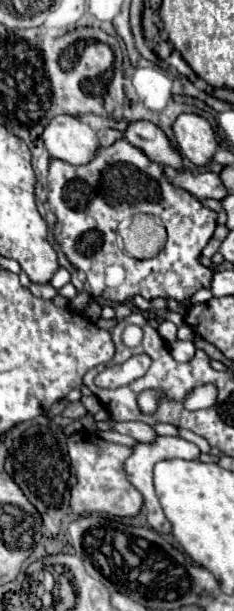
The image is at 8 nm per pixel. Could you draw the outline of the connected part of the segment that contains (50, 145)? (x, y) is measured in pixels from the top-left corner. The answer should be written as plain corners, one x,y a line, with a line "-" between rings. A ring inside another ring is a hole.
56,116
44,128
42,134
44,146
52,158
70,162
70,164
86,164
94,158
100,148
96,132
74,116

